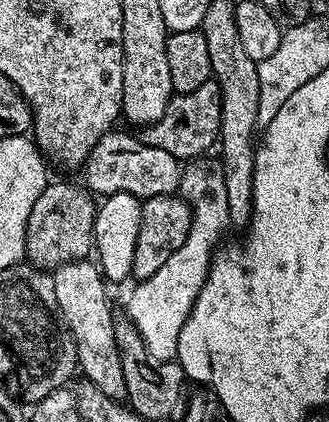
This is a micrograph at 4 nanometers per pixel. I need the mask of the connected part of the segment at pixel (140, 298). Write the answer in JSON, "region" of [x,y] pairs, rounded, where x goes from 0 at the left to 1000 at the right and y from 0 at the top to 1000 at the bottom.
{"region":[[[684,464],[678,481],[666,488],[617,488],[617,507],[605,507],[605,488],[581,500],[581,524],[593,536],[578,536],[574,555],[581,564],[562,564],[559,578],[550,578],[538,595],[489,626],[489,635],[465,654],[413,671],[404,692],[386,716],[386,739],[398,768],[432,796],[435,813],[444,815],[447,834],[468,855],[523,855],[535,844],[535,810],[544,803],[550,777],[596,716],[599,697],[611,687],[611,673],[620,671],[632,635],[641,621],[641,604],[675,571],[678,550],[699,538],[696,517],[696,474]]]}

